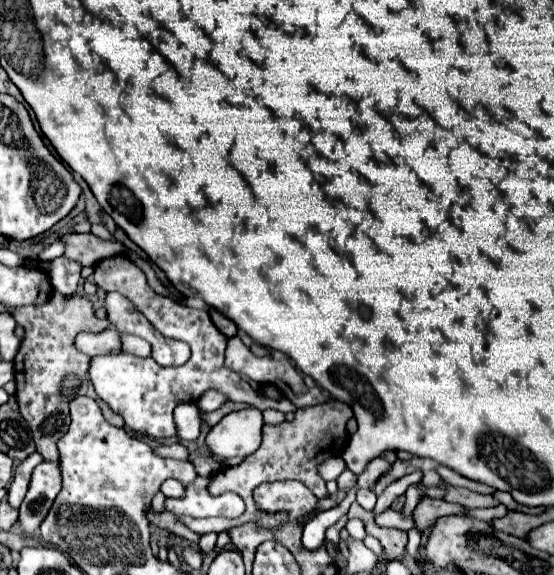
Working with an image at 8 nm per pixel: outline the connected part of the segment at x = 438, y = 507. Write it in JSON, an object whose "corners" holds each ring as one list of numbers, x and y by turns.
{"corners":[[424,498,414,510,414,528,422,534,428,528,432,528,438,518,452,516,452,514,466,514,466,508,460,504,448,504,436,498]]}

